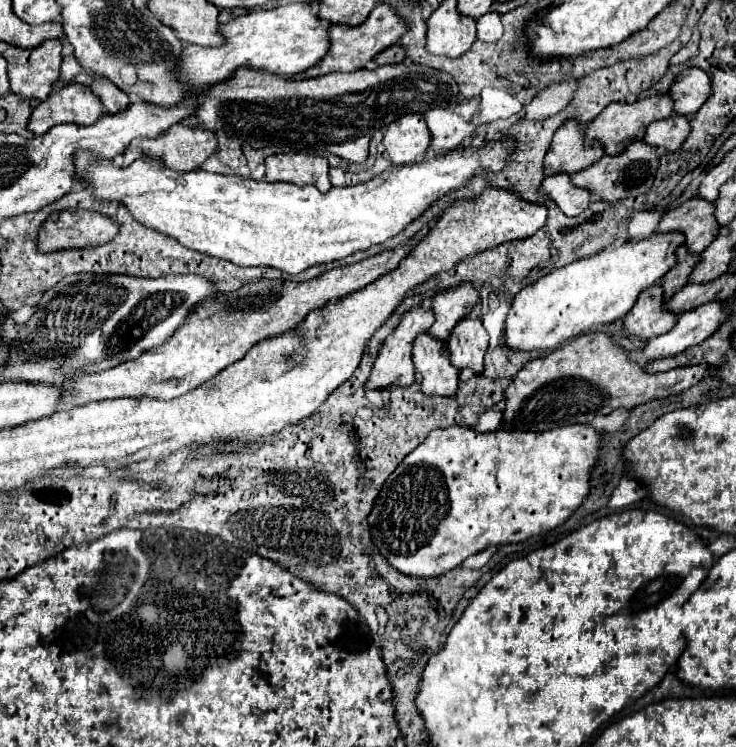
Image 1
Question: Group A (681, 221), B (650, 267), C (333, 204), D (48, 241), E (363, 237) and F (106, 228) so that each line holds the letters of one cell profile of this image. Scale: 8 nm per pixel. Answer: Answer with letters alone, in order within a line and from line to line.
A
B
C E
D F

